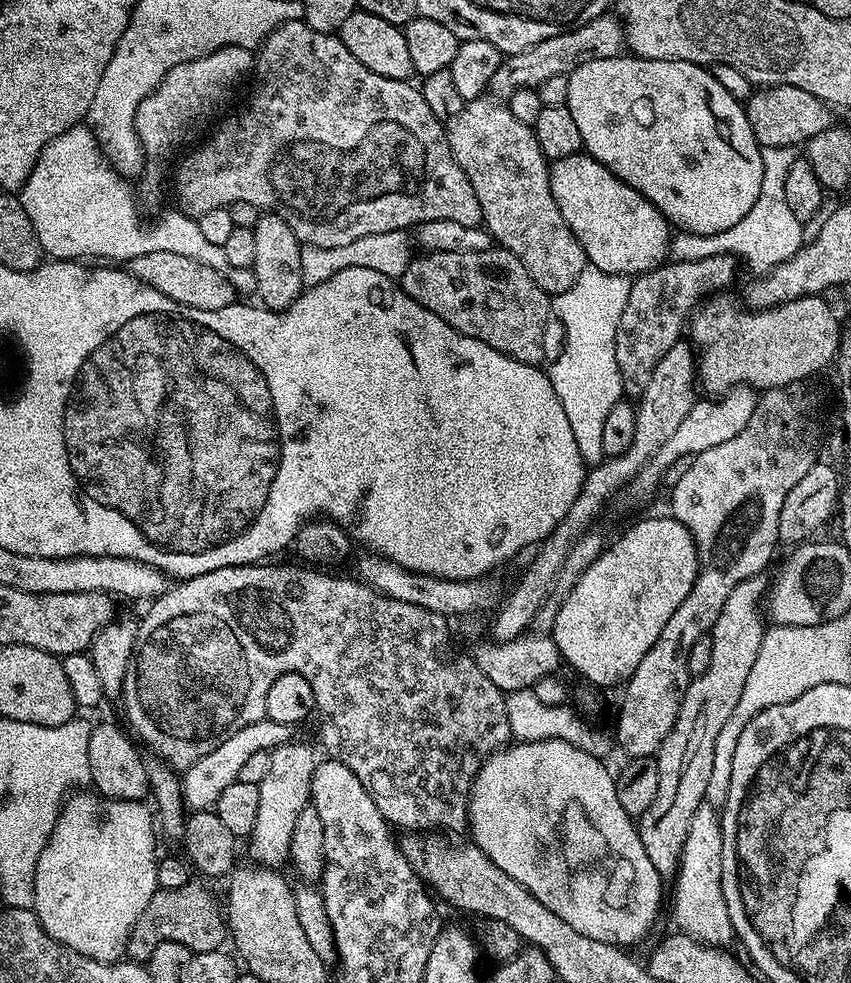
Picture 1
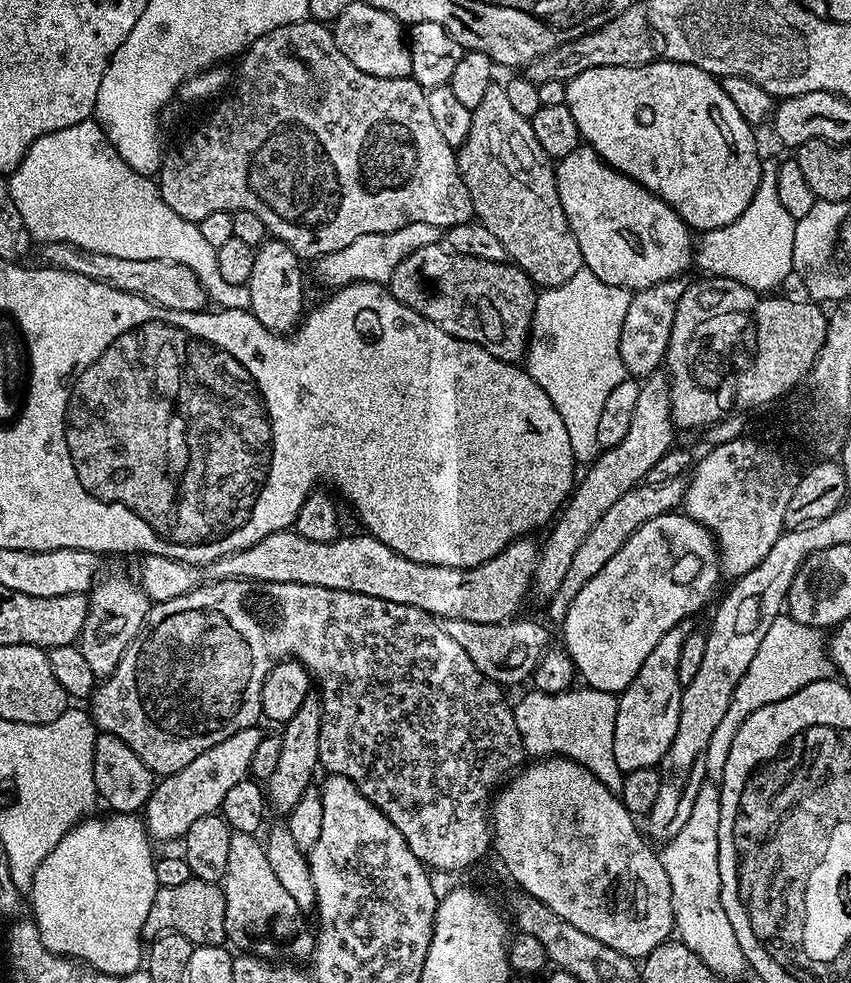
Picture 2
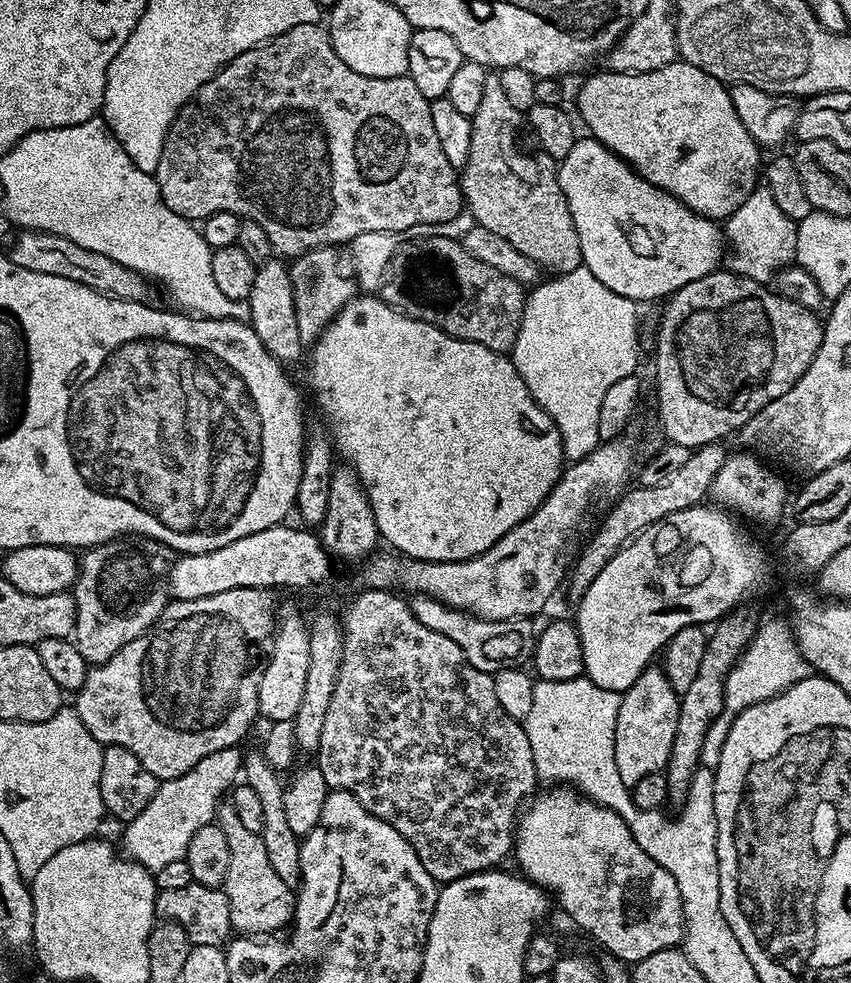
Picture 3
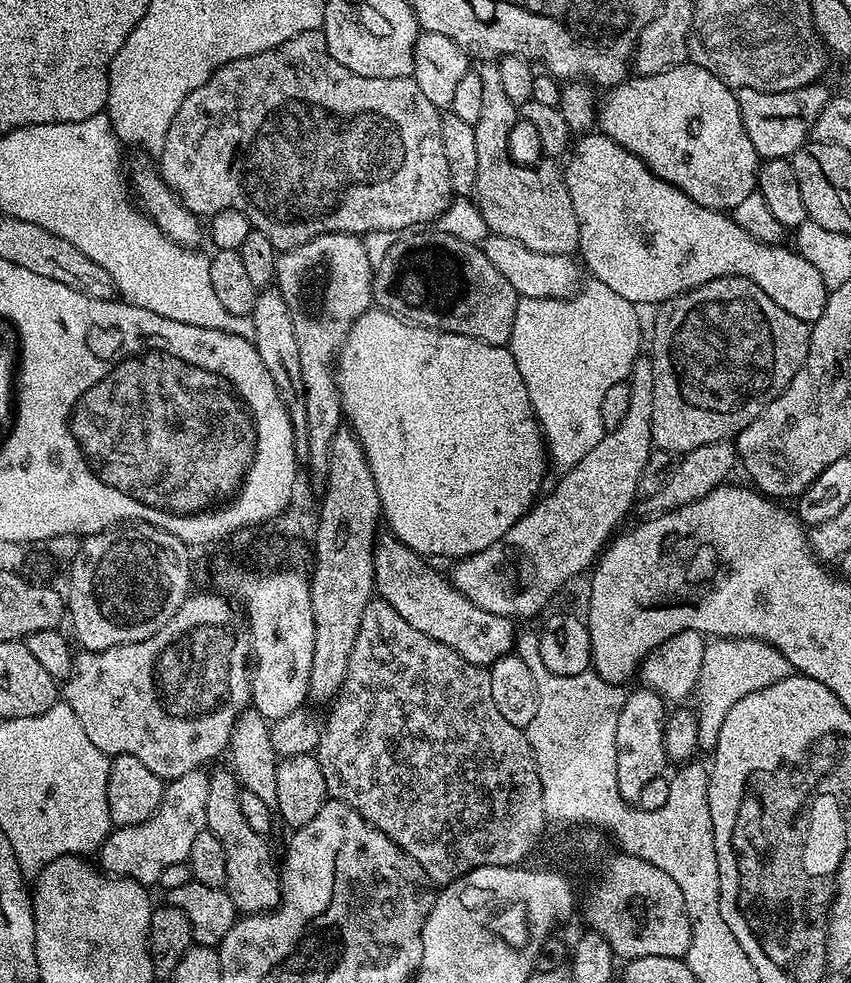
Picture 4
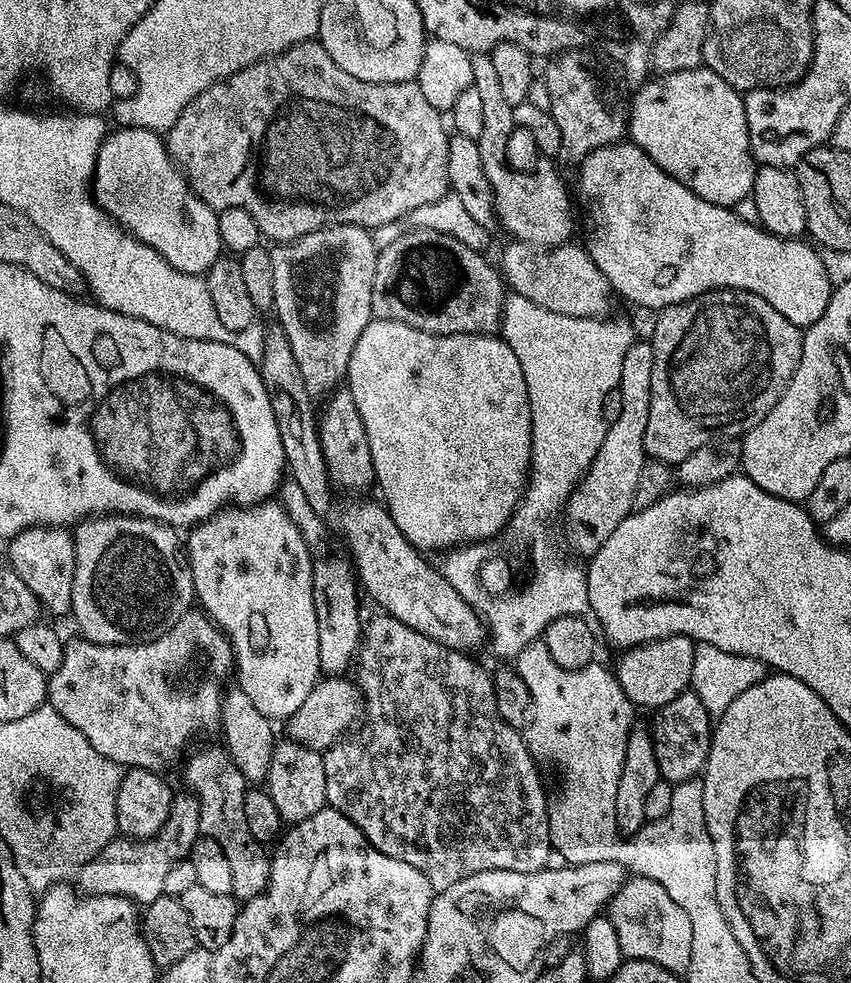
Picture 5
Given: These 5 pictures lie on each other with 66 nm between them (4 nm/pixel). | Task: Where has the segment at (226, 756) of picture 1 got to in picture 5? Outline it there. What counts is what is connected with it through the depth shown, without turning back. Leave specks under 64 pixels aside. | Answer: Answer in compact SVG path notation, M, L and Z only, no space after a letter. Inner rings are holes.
M191 794L173 795L170 818L154 834L145 840L117 838L109 842L90 862L78 870L78 888L85 896L124 896L137 905L146 906L154 898L164 895L166 878L179 860L189 859L192 844L200 839L200 807Z

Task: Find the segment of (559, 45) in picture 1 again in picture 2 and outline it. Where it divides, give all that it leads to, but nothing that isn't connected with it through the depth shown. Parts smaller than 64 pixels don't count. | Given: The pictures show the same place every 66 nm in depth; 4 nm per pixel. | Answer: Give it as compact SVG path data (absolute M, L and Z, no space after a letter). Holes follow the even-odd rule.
M633 6L625 10L618 18L614 18L603 28L595 28L593 32L582 34L546 54L536 57L526 66L526 75L530 82L545 84L555 80L573 80L582 70L590 70L594 66L638 66L651 64L654 33L648 26L645 9Z

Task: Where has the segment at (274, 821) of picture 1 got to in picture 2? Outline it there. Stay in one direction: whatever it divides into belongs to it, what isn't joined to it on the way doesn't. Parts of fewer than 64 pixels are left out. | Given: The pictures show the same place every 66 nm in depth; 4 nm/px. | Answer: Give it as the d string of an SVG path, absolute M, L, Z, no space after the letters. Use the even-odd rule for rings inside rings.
M309 694L306 702L298 709L294 718L283 721L282 754L278 756L278 766L274 766L274 774L266 782L266 799L273 809L277 808L281 814L291 812L294 806L298 806L298 798L306 794L306 790L313 787L312 775L318 772L320 763L320 727L324 717L324 706L320 702L319 695Z

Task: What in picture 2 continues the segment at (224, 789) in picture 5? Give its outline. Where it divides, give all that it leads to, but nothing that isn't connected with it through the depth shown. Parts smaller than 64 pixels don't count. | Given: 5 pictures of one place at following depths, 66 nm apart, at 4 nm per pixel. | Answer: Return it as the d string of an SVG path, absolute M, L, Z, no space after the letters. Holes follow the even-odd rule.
M233 832L230 838L230 862L222 881L226 898L227 943L237 944L240 950L244 950L248 940L259 938L260 928L272 928L273 938L280 940L281 950L288 955L285 957L296 962L307 961L314 951L314 936L311 931L304 932L305 913L301 912L298 902L286 894L282 882L278 882L278 874L274 874L266 859L263 843L256 839L251 832Z

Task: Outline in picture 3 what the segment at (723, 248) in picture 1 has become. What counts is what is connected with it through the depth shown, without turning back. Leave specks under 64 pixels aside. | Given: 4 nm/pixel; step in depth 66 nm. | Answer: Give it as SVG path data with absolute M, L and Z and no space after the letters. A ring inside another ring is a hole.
M757 186L750 198L746 198L746 202L723 221L722 231L730 249L726 260L727 267L739 276L754 278L759 284L767 285L772 275L773 279L777 273L795 261L798 239L796 227L797 221L782 214L782 210L774 203L774 194L770 194L768 187Z

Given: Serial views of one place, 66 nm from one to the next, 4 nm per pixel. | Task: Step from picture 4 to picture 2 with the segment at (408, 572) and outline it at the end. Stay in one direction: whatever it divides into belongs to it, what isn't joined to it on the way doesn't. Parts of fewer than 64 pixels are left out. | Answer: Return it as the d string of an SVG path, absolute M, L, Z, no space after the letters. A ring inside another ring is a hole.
M513 618L503 624L483 624L482 622L462 622L461 620L443 621L446 634L466 650L470 662L482 670L486 678L501 686L520 684L531 677L540 659L550 647L548 632L536 620Z

